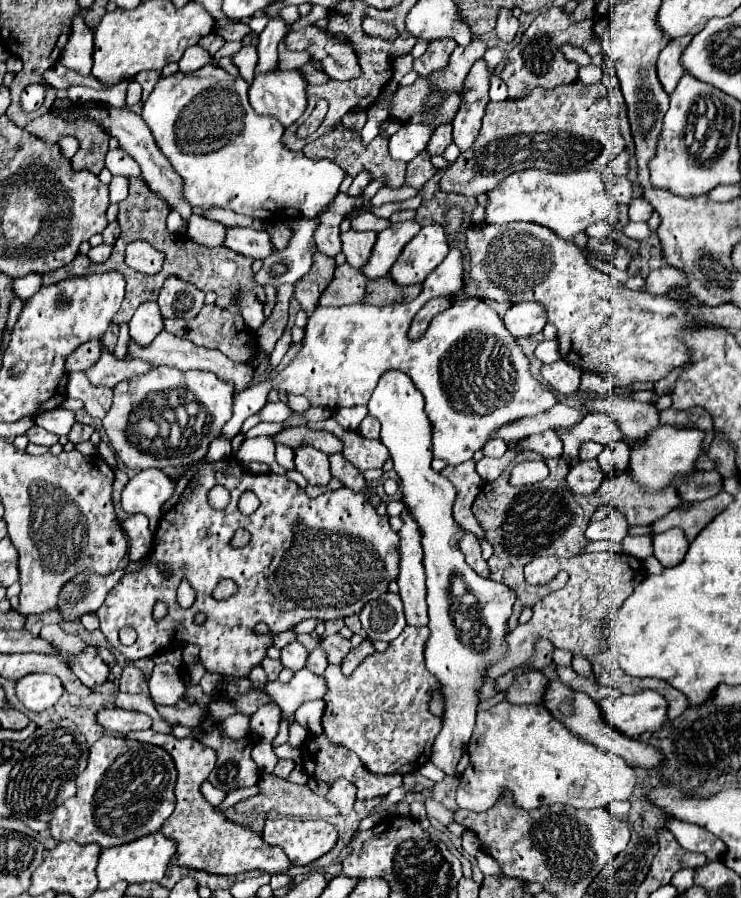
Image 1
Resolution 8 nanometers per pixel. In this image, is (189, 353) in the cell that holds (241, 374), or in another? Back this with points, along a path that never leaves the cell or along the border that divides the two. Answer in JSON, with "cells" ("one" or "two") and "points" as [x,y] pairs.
{"cells":"one","points":[[209,363]]}

